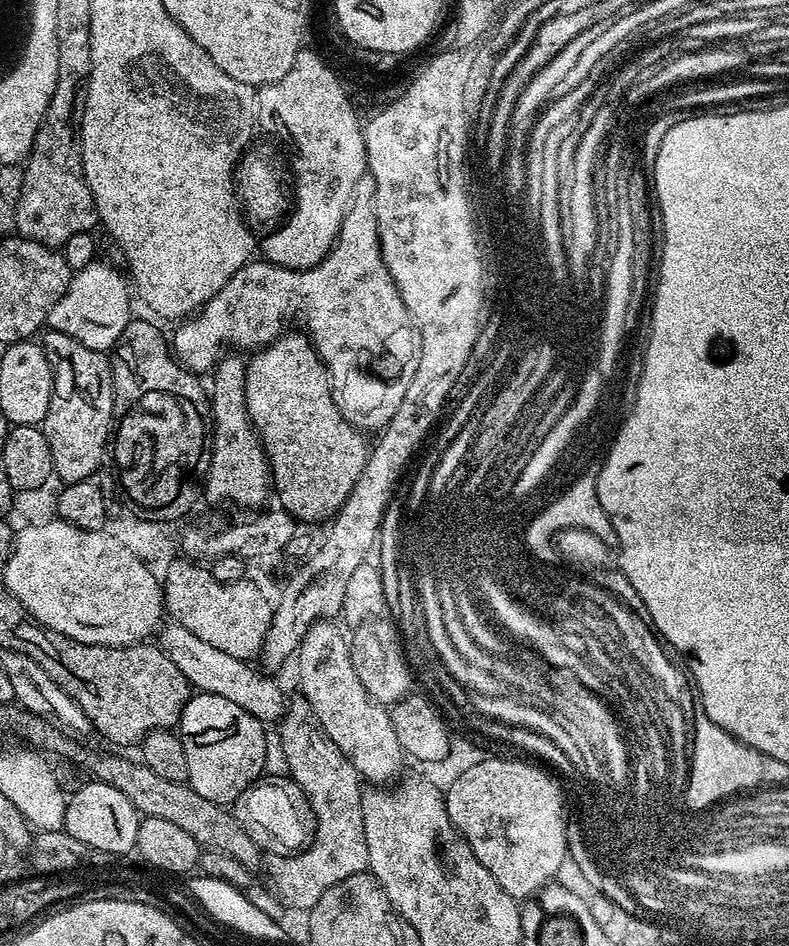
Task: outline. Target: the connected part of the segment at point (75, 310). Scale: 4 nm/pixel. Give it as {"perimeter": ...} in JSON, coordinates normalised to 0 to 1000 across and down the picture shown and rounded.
{"perimeter":[[[129,275],[117,276],[95,286],[86,299],[86,310],[63,328],[60,346],[89,357],[99,357],[104,366],[122,371],[138,371],[146,367],[155,349],[167,336],[165,311],[167,309],[160,292],[157,294],[144,282],[129,278]]]}

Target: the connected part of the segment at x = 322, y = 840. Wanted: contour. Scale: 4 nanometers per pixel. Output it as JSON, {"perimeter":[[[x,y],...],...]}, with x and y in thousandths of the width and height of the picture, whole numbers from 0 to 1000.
{"perimeter":[[[384,734],[366,739],[362,752],[352,765],[357,778],[362,803],[369,810],[385,808],[385,820],[390,823],[388,833],[398,839],[401,856],[401,886],[389,896],[374,903],[336,904],[332,922],[340,925],[345,939],[370,960],[394,962],[433,928],[466,918],[466,895],[464,877],[459,865],[459,844],[461,837],[456,829],[459,821],[440,801],[440,797],[411,774],[397,758],[395,748]]]}

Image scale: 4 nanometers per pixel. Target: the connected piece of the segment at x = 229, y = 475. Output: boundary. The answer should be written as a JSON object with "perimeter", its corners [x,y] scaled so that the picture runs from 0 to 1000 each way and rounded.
{"perimeter":[[[304,374],[294,375],[299,376],[285,375],[266,397],[266,401],[269,401],[269,444],[266,440],[266,482],[269,478],[269,492],[264,495],[264,529],[269,533],[300,533],[304,537],[324,537],[323,539],[330,539],[336,536],[333,533],[338,531],[340,520],[342,524],[342,517],[346,515],[345,500],[340,494],[340,480],[335,477],[335,471],[330,467],[330,459],[324,456],[318,441],[314,440],[314,429],[312,427],[312,395],[314,390],[311,377],[304,377],[308,376]]]}

